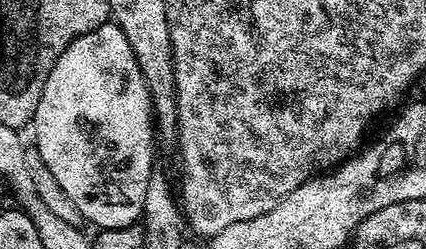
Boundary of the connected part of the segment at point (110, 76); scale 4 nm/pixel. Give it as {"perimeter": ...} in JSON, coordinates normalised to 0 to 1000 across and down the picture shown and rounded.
{"perimeter":[[[254,88],[239,96],[228,120],[202,129],[200,141],[181,149],[153,201],[153,217],[143,217],[143,233],[134,233],[134,265],[124,265],[124,281],[106,329],[96,410],[87,410],[87,442],[77,486],[80,514],[82,562],[77,562],[77,578],[92,602],[92,631],[101,639],[106,667],[115,667],[124,715],[134,715],[134,735],[141,739],[143,763],[153,763],[153,779],[171,811],[171,827],[181,827],[181,843],[190,843],[195,880],[207,904],[211,896],[225,900],[225,920],[232,924],[303,916],[333,871],[336,831],[340,827],[340,755],[350,747],[354,683],[369,659],[369,643],[364,643],[369,530],[354,442],[354,365],[340,345],[340,313],[331,297],[331,281],[322,265],[322,233],[303,185],[303,153],[293,153],[293,137],[279,116],[277,96]]]}

